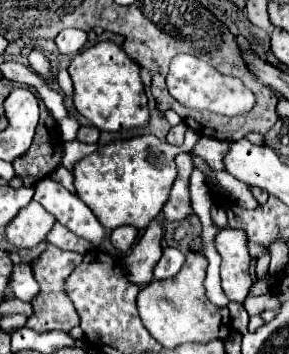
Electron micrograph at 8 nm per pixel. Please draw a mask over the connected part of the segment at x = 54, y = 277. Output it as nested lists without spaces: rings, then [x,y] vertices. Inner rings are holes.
[[[47,245],[47,249],[41,253],[41,257],[33,263],[33,275],[41,285],[39,295],[33,299],[33,315],[27,319],[27,327],[31,327],[33,331],[71,331],[75,325],[79,325],[79,317],[77,311],[73,307],[73,303],[69,301],[69,295],[65,293],[65,281],[67,277],[73,273],[73,269],[81,263],[83,255],[81,253],[73,253],[73,251],[65,251],[59,249],[55,245]]]

